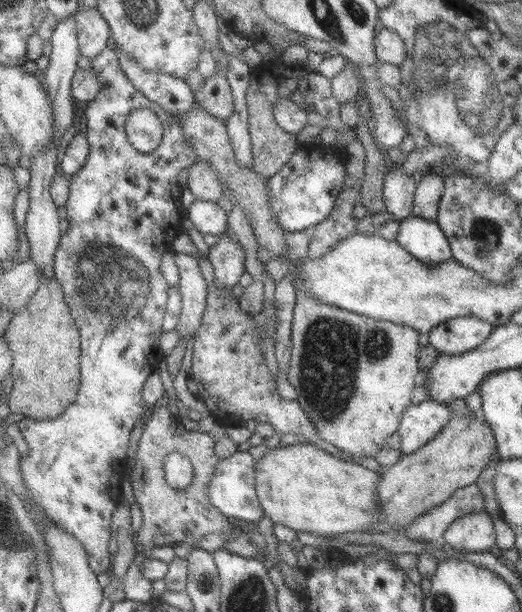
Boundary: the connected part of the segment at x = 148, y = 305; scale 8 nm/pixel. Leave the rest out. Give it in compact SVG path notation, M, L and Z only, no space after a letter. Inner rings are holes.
M114 46L106 48L92 61L92 69L102 83L102 90L86 108L90 157L82 169L70 177L71 192L66 204L69 226L62 235L54 271L54 278L61 283L81 331L81 387L77 400L64 415L52 420L20 418L17 425L29 447L28 456L22 459L22 469L34 506L48 520L75 536L99 575L110 572L113 566L108 544L115 510L122 503L122 480L130 438L136 422L144 422L157 401L150 395L146 380L157 370L158 362L162 362L160 338L171 291L161 272L163 257L171 250L176 236L183 232L185 212L180 201L183 188L178 174L194 165L199 156L184 135L182 121L144 96L128 78ZM140 108L156 111L165 124L163 144L150 154L132 145L126 132L128 117Z

